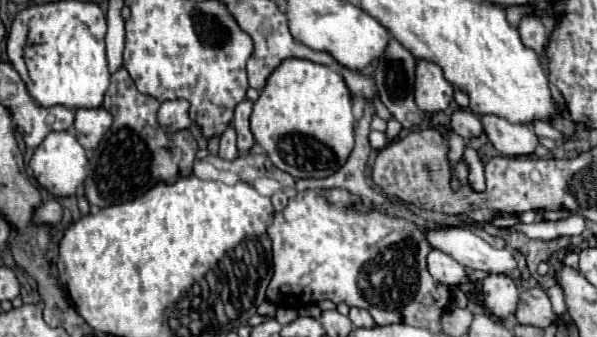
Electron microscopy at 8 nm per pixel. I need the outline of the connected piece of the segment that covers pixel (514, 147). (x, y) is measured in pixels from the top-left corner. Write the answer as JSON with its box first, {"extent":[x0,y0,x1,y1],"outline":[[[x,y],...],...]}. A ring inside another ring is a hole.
{"extent":[481,116,537,156],"outline":[[[481,116],[483,132],[505,156],[527,156],[537,146],[537,134],[529,126],[511,124],[499,116]]]}

